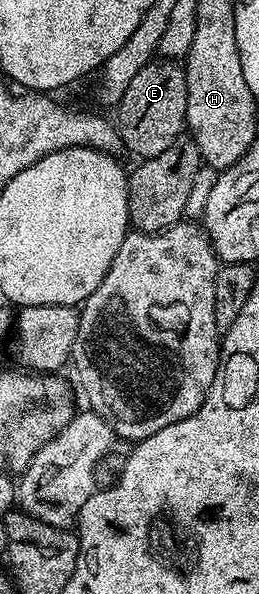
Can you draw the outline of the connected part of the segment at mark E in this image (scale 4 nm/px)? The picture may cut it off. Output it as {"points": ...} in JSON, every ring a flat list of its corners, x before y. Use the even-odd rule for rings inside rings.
{"points":[[151,60,136,72,116,105,116,129,121,145,127,146,138,160,160,156,160,152,172,148,174,141,183,137,187,104,185,69,174,60]]}

